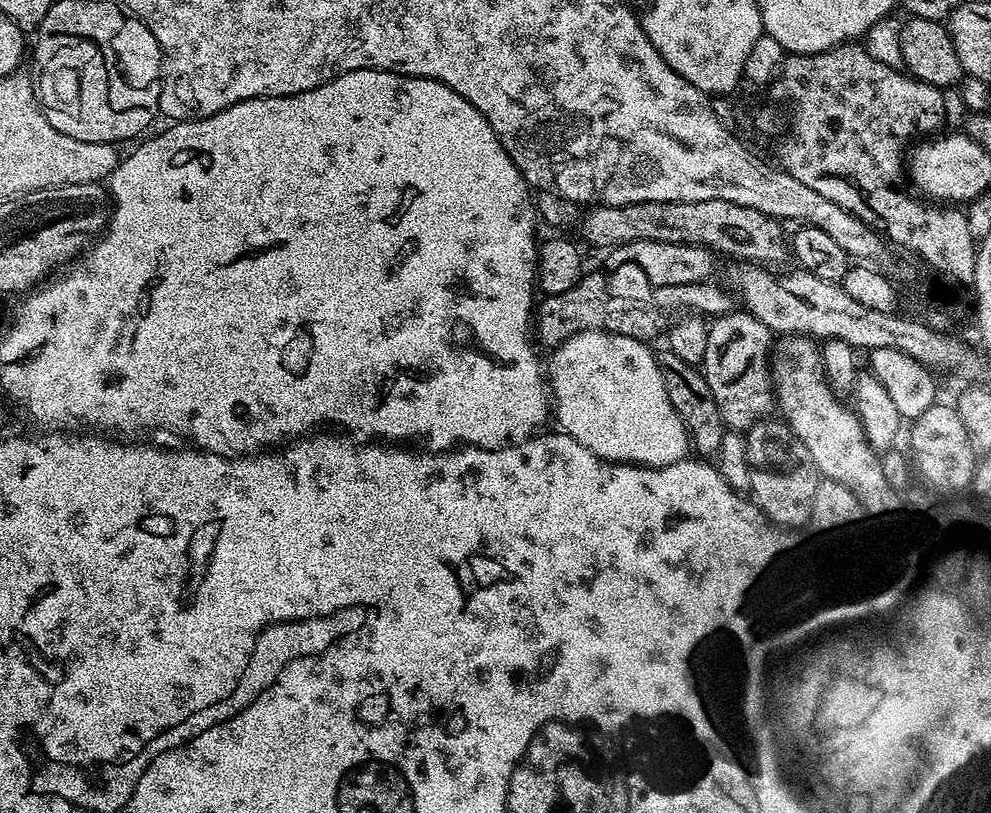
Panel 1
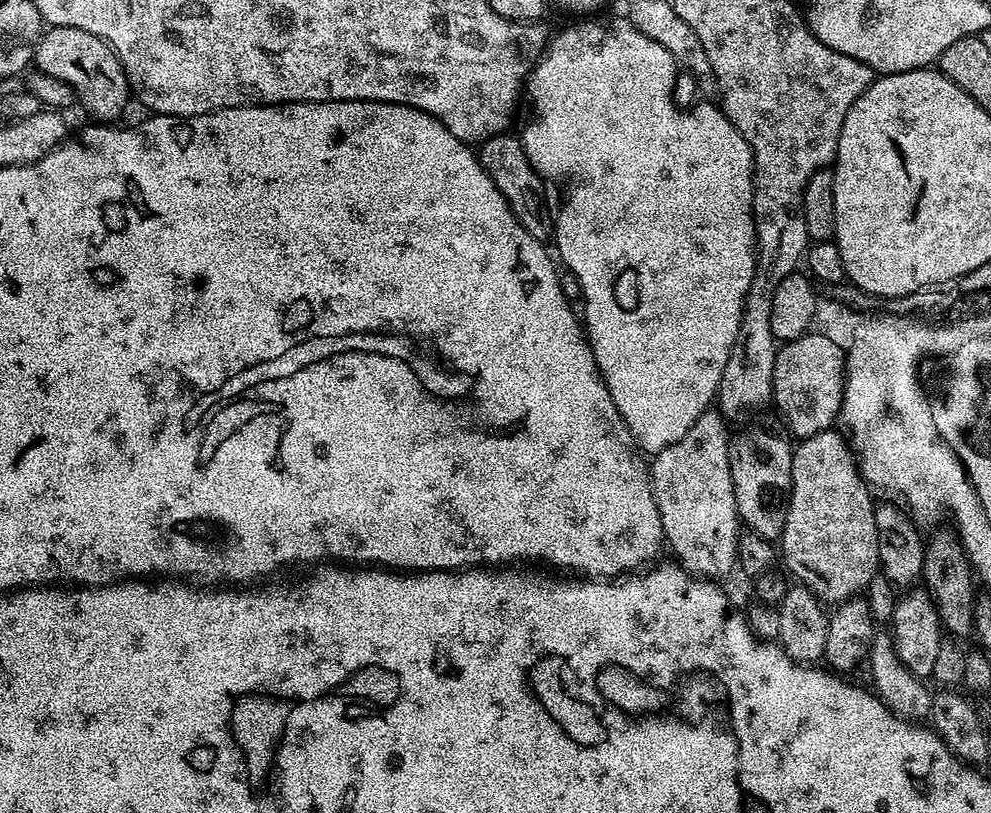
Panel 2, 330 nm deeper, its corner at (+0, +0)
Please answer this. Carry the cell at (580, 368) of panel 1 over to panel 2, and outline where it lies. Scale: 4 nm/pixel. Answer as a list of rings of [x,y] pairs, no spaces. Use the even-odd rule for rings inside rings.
[[[627,15],[608,16],[605,20],[592,20],[596,18],[580,18],[577,24],[572,24],[569,28],[564,28],[556,37],[549,39],[546,44],[547,51],[537,59],[530,75],[526,80],[526,96],[532,99],[532,112],[536,116],[540,116],[537,120],[532,120],[525,126],[522,131],[522,143],[524,153],[530,157],[535,157],[536,153],[536,132],[548,132],[548,161],[543,165],[547,173],[551,176],[564,176],[571,174],[575,177],[575,189],[572,192],[571,200],[568,200],[567,208],[564,208],[562,216],[554,216],[554,245],[556,244],[555,255],[560,255],[559,263],[572,271],[572,276],[576,280],[580,280],[580,292],[584,295],[584,312],[582,308],[582,323],[586,329],[588,337],[588,345],[592,348],[592,353],[596,359],[596,365],[600,371],[600,377],[604,380],[604,385],[610,390],[610,398],[614,402],[614,406],[618,406],[618,414],[626,422],[626,426],[630,430],[630,434],[636,439],[637,445],[645,453],[655,454],[663,450],[666,446],[674,446],[674,442],[678,442],[690,430],[690,426],[694,426],[694,422],[698,422],[698,418],[702,413],[709,411],[708,404],[717,399],[720,383],[722,382],[722,370],[726,370],[726,358],[730,358],[730,350],[734,346],[734,338],[738,336],[738,326],[742,318],[742,310],[744,309],[744,299],[750,290],[750,282],[754,278],[754,270],[756,269],[756,219],[752,213],[752,151],[746,142],[746,138],[742,138],[742,134],[729,122],[724,116],[723,108],[712,104],[696,104],[689,112],[683,112],[682,109],[676,108],[676,104],[672,101],[672,91],[676,88],[676,71],[678,65],[676,59],[671,56],[670,51],[665,46],[660,45],[652,38],[648,38],[646,34],[642,34],[631,24]]]

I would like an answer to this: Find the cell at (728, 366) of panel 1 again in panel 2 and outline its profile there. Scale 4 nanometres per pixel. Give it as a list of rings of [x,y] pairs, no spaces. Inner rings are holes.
[[[752,432],[749,436],[738,437],[737,440],[735,437],[728,445],[730,474],[734,482],[734,502],[741,525],[749,533],[771,542],[779,541],[784,529],[784,514],[779,507],[767,508],[764,505],[764,495],[772,491],[781,492],[781,494],[792,491],[794,444],[787,435],[784,436],[771,436],[768,432]]]

